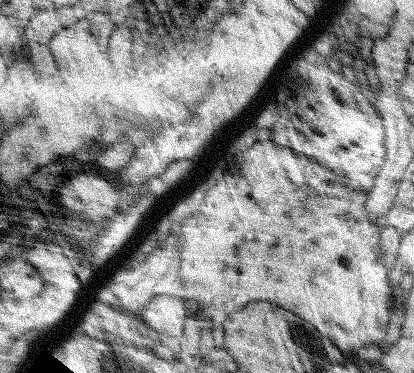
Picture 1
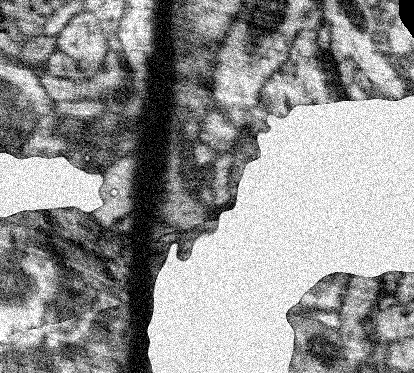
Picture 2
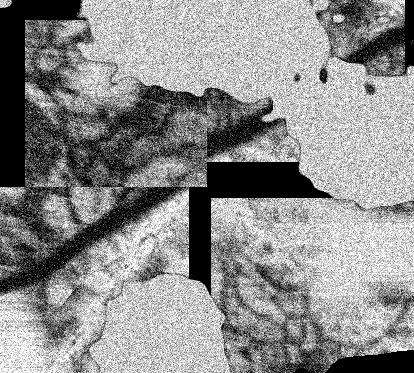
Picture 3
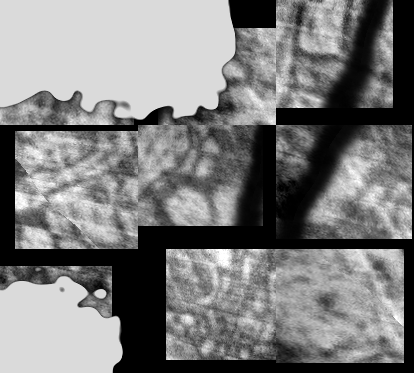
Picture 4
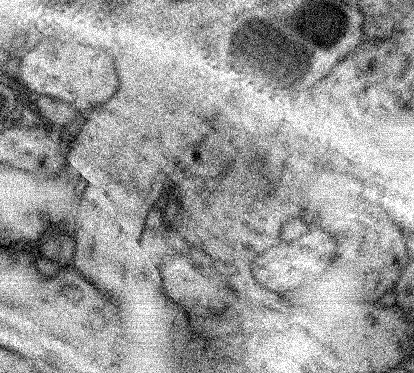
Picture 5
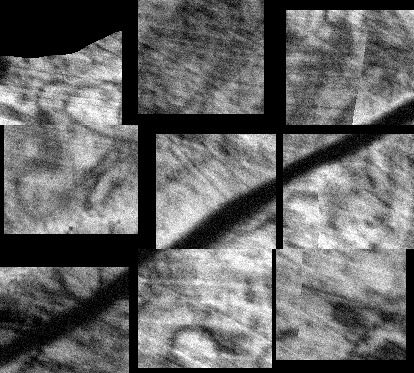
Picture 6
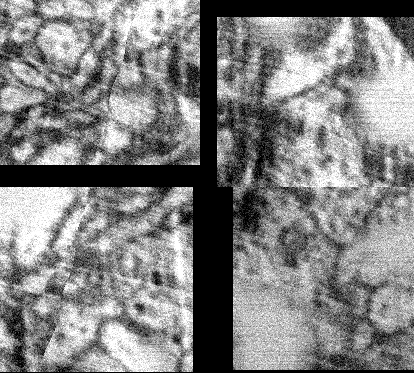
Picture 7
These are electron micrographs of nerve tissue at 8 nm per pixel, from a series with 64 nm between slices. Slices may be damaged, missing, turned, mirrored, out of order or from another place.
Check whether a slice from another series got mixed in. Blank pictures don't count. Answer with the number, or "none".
5

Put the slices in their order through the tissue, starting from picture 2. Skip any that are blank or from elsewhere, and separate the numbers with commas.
2, 3, 7, 6, 1, 4

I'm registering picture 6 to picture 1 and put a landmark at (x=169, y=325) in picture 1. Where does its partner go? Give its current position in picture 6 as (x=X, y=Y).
(x=199, y=359)

